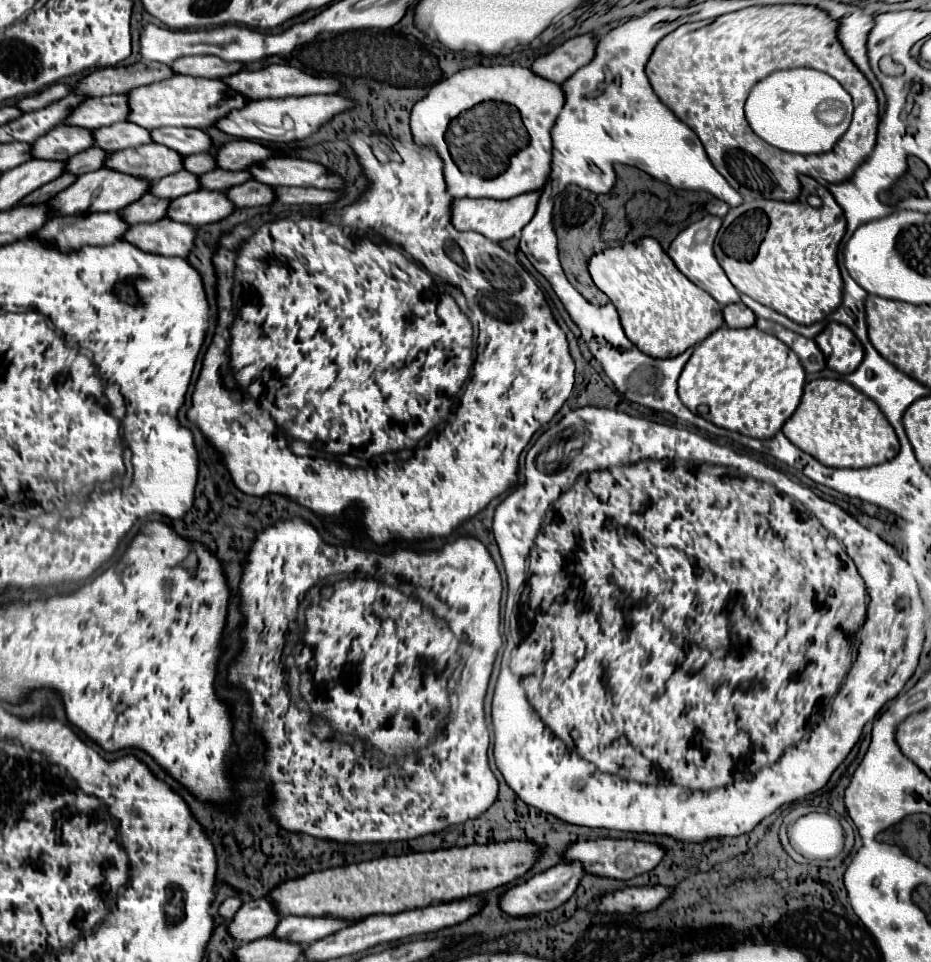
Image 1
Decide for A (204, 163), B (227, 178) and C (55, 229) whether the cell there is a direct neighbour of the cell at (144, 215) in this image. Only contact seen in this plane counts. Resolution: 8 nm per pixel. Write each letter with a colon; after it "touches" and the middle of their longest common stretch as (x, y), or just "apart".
A: apart
B: apart
C: touches (125, 219)

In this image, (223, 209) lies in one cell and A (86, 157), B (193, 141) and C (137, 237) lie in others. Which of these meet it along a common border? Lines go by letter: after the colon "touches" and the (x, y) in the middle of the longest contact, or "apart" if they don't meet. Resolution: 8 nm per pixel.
A: apart
B: apart
C: touches (180, 221)

